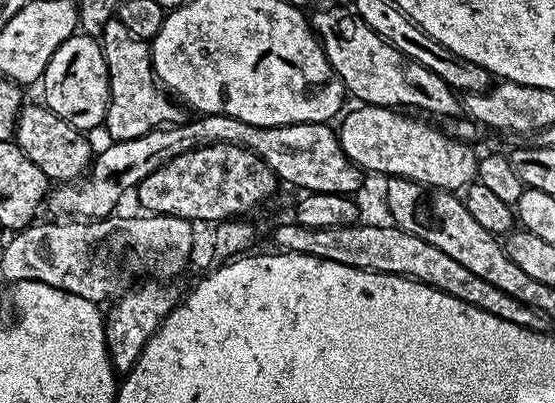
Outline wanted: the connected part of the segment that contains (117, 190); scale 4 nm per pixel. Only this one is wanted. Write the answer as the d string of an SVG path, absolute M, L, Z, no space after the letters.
M221 113L193 116L183 123L152 129L138 139L112 141L95 154L87 174L71 183L60 183L49 192L46 209L64 219L103 219L117 212L116 204L124 193L131 194L136 186L158 167L162 167L186 151L207 145L237 145L248 149L274 171L284 184L308 193L343 193L356 195L364 185L365 170L359 169L342 151L337 130L331 124L315 121L297 125L251 125Z

